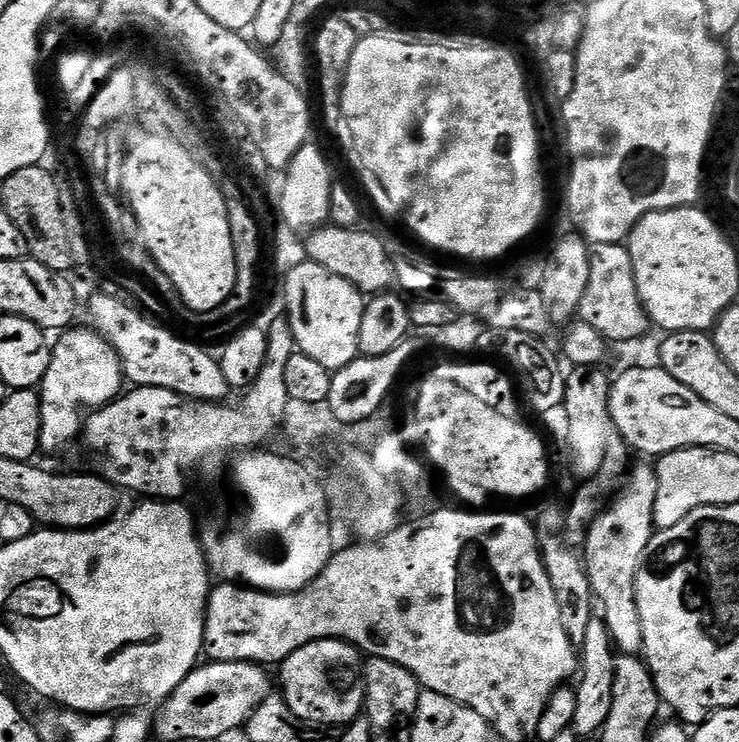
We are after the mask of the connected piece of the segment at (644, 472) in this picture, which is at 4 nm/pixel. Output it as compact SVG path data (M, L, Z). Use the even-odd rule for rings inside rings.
M648 465L636 469L630 478L606 510L601 509L589 523L582 559L592 595L604 617L608 633L612 635L613 645L623 655L640 656L644 651L644 638L642 614L638 614L636 575L645 567L648 547L656 532L653 510L657 476L655 469Z

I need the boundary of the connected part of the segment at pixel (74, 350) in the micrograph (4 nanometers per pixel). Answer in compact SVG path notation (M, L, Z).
M73 327L61 335L64 337L60 341L55 341L50 366L38 386L42 406L41 453L56 452L66 447L75 436L77 439L81 435L86 413L103 408L121 395L125 387L124 368L118 354L105 336L88 328Z

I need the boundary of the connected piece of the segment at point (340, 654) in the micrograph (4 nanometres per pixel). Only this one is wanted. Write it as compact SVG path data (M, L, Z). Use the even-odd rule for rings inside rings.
M315 640L314 642L310 642L306 646L294 650L294 654L287 656L279 665L278 671L280 671L280 680L278 676L279 687L280 684L284 687L284 689L282 689L284 701L290 706L290 710L294 710L294 714L298 714L298 718L302 718L310 725L319 726L321 724L334 724L337 726L348 726L365 711L364 693L366 691L366 660L360 649L354 647L346 640Z

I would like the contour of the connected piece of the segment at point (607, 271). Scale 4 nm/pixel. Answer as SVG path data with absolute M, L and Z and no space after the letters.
M598 244L591 249L589 272L590 278L586 282L586 294L582 294L579 319L588 323L613 345L626 342L627 339L638 339L650 331L650 321L646 310L642 306L642 298L638 298L638 286L634 282L634 270L630 262L630 254L624 244Z

